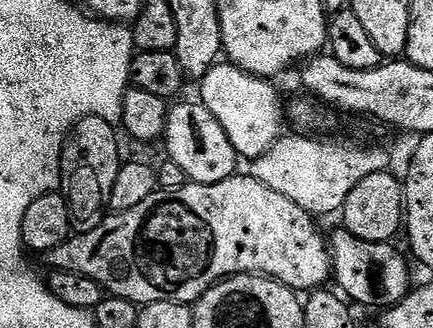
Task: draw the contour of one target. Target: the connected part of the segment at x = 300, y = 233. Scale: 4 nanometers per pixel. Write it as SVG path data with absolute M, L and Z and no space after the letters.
M235 174L229 176L227 180L221 180L215 184L195 184L193 182L182 182L175 188L166 191L155 190L148 198L144 198L144 202L140 202L140 206L132 206L132 210L124 210L123 212L115 212L107 215L100 222L100 226L96 226L96 230L91 232L83 232L81 234L71 234L60 246L56 246L48 253L48 260L54 263L53 267L60 272L75 272L76 274L84 274L88 278L92 278L111 296L119 296L125 300L131 300L136 305L151 304L152 302L176 302L177 304L195 305L208 289L218 283L219 280L225 280L227 276L237 276L239 274L261 274L280 281L284 286L295 290L318 290L323 287L322 284L332 276L332 261L328 249L327 241L318 234L315 217L305 212L300 206L296 206L296 202L292 202L292 198L284 198L284 194L276 194L276 190L272 190L268 186L264 186L264 182L256 182L256 178L252 178L248 174Z

